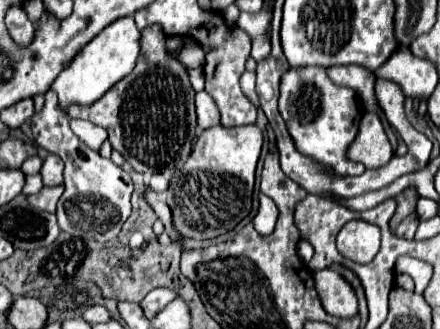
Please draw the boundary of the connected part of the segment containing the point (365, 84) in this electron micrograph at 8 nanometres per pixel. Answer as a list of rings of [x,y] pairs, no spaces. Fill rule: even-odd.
[[[358,65],[326,67],[326,73],[328,73],[328,77],[330,77],[336,85],[354,89],[354,91],[362,97],[362,101],[364,101],[364,105],[366,105],[366,111],[376,111],[376,113],[378,113],[395,154],[398,146],[397,138],[384,112],[377,104],[374,90],[374,81],[376,81],[374,73],[372,73],[372,71],[366,71],[366,69],[358,67]]]

